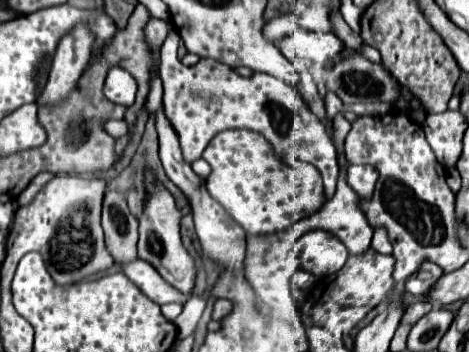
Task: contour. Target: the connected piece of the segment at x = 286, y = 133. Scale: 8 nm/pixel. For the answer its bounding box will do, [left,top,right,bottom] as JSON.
[160,29,338,199]

